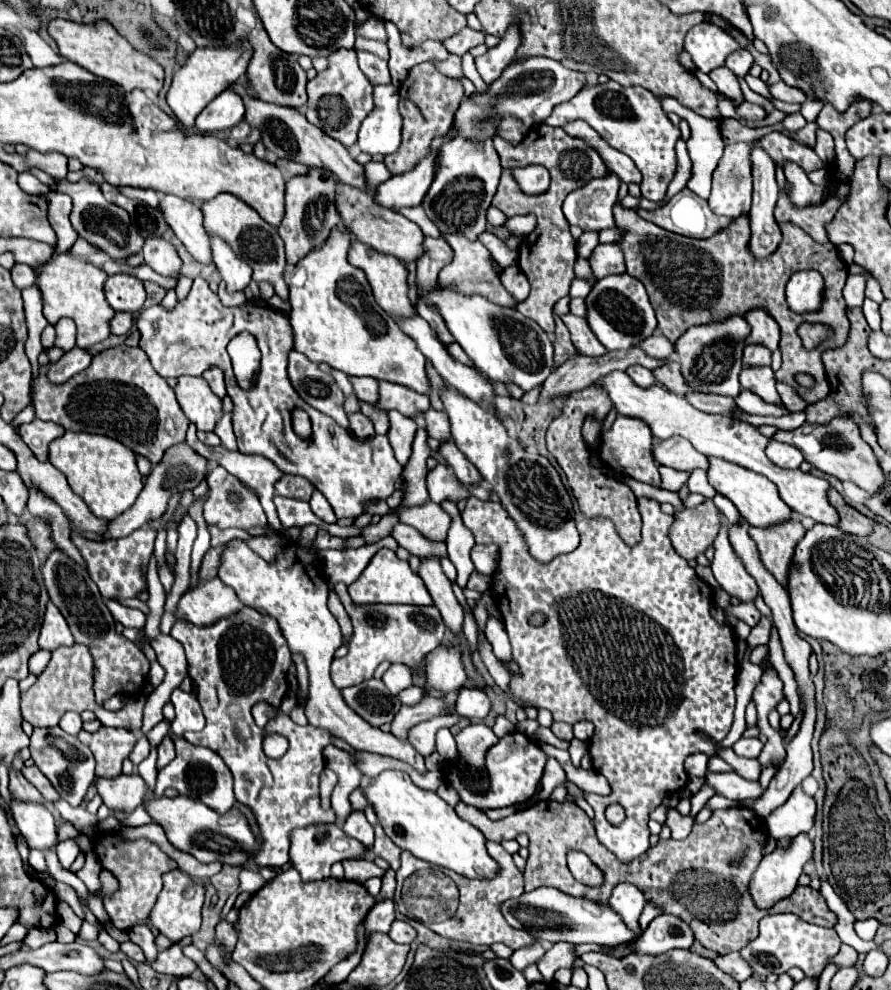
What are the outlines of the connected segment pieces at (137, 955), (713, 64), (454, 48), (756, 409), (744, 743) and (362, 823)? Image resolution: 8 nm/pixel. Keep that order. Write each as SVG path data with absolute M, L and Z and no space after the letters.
M122 941L122 943L120 943L120 951L122 951L130 961L136 961L136 963L144 963L144 961L146 961L142 949L140 949L136 943L132 943L132 941Z
M698 23L686 35L686 51L692 55L696 67L710 73L724 65L730 53L740 49L740 43L714 23Z
M464 27L462 31L458 31L456 35L452 35L452 37L448 37L448 39L444 39L442 41L442 45L450 51L450 53L454 53L454 55L464 55L464 53L468 53L472 47L476 47L476 45L482 45L484 43L484 33L482 31L474 31L474 29L470 29L470 27Z
M746 389L740 391L740 395L734 399L734 403L736 403L738 409L742 409L742 411L746 411L746 413L762 413L762 415L774 415L774 417L780 417L780 415L790 413L788 409L776 409L774 405L764 403L758 395L752 395L752 393L746 391Z
M742 737L736 745L734 745L734 751L740 755L740 757L758 757L760 751L762 751L764 743L758 739L758 737Z
M350 813L350 817L344 823L344 831L352 839L360 841L364 847L372 847L372 843L374 843L374 829L366 821L364 813Z

